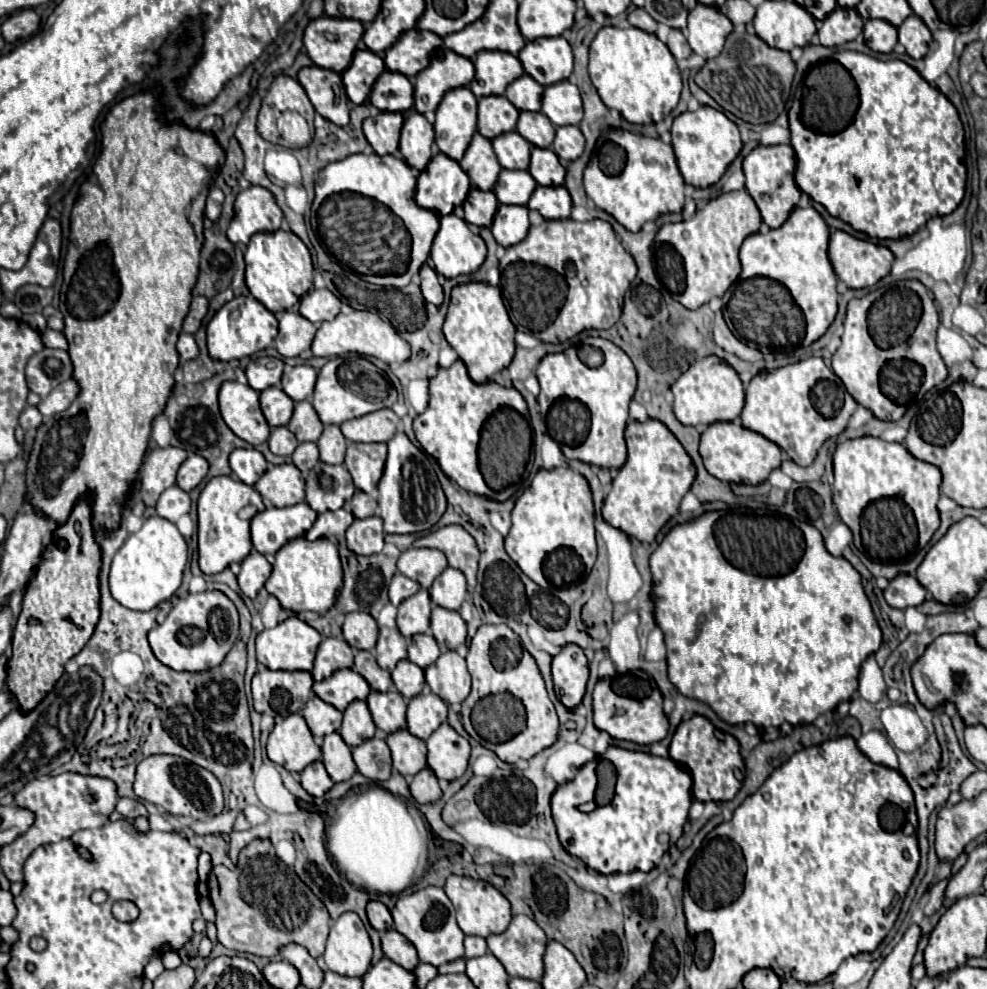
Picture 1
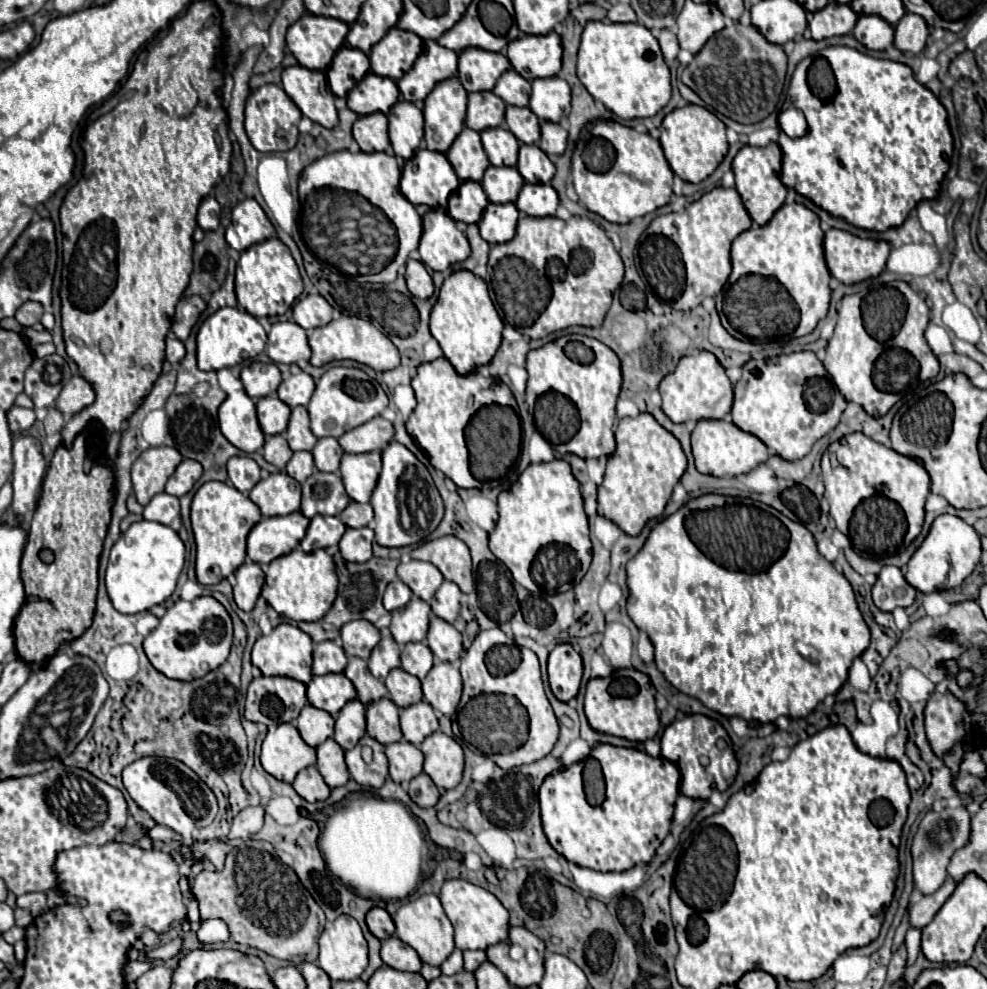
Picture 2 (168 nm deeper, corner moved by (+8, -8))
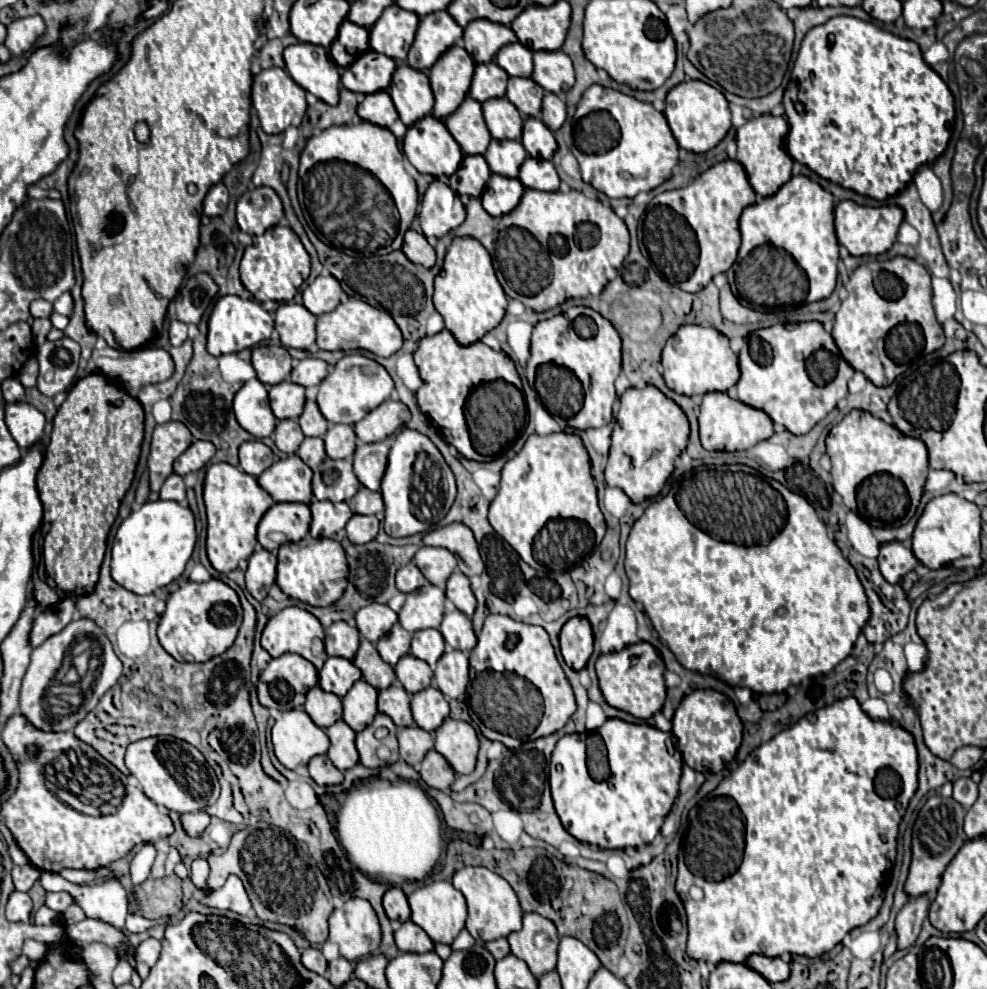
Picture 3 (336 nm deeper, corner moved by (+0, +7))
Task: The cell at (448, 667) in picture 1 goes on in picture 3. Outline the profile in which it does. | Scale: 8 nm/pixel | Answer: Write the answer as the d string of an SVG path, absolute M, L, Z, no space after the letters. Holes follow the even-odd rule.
M447 648L435 668L435 684L449 698L461 698L469 684L469 658L465 652Z

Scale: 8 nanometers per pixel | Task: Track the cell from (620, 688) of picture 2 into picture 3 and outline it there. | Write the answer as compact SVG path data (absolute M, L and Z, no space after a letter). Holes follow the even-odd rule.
M637 642L621 652L599 656L595 670L597 670L601 694L609 706L629 712L631 716L641 720L647 720L653 714L661 712L665 702L665 680L663 680L665 664L661 654L649 642ZM633 658L639 658L639 660L633 664Z

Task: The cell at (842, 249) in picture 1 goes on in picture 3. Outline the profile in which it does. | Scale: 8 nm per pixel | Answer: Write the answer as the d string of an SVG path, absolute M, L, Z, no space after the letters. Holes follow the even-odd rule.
M843 200L835 206L835 232L837 232L839 244L845 246L851 256L885 254L897 240L897 230L901 222L903 222L903 210L897 206L865 208L849 200Z

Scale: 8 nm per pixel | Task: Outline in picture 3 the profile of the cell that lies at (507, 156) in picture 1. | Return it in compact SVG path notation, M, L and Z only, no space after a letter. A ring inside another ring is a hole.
M487 100L483 104L483 114L487 128L495 140L519 140L521 130L523 130L523 118L509 104L509 100Z

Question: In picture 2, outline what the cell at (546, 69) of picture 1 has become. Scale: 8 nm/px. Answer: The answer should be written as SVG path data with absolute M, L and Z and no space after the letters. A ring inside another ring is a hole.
M551 31L549 35L521 35L513 39L513 43L509 43L507 47L507 57L513 69L527 81L533 81L537 77L555 77L561 71L561 53L561 37L555 31Z

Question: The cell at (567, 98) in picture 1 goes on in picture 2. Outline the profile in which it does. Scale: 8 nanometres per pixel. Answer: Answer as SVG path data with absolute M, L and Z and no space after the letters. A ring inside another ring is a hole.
M557 75L547 79L533 79L529 107L541 121L559 123L563 117L569 115L571 89L565 79Z

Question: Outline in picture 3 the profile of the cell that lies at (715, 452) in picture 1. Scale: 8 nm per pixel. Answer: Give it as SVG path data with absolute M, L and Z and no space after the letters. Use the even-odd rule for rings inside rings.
M709 392L709 396L703 396L701 410L703 412L699 412L699 434L705 450L741 452L773 436L773 420L769 420L765 412L757 412L747 404L731 400L725 392Z

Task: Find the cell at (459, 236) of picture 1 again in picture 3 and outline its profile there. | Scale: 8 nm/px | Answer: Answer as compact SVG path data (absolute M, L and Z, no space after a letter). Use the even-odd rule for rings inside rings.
M433 180L423 196L419 222L421 222L423 234L427 238L435 236L437 240L447 236L457 226L461 226L465 222L465 208L457 192L453 192L441 180Z

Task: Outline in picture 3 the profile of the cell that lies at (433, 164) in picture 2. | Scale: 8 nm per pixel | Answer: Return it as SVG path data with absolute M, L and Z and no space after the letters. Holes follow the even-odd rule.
M425 116L413 124L413 128L407 128L403 150L417 172L433 178L451 176L463 160L463 152L455 138L445 124L433 120L433 116Z

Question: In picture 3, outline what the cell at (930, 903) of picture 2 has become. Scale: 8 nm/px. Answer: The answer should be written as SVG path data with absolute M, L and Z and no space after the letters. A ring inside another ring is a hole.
M917 896L917 898L909 900L903 906L903 910L897 914L895 930L899 936L899 950L905 950L915 944L915 940L921 932L921 924L927 918L929 904L931 904L929 896Z

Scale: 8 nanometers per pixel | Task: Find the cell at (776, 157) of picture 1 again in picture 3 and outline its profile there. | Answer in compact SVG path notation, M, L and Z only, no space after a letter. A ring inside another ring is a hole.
M771 114L751 118L745 126L737 130L737 162L743 164L749 184L761 198L771 198L791 178L793 160L785 148L787 132L789 132L787 120Z

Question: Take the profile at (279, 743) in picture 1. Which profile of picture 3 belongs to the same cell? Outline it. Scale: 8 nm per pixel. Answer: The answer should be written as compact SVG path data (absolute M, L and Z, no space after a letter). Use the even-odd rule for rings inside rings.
M303 710L283 712L271 730L271 738L277 760L289 770L307 766L313 756L325 754L329 748L325 730L315 726Z

